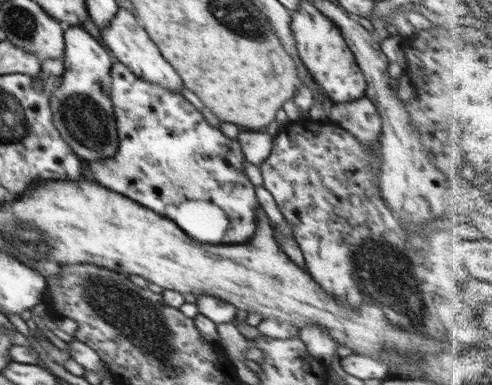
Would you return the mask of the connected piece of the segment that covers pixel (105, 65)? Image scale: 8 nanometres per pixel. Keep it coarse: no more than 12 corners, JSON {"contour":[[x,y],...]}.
{"contour":[[66,29],[52,124],[82,160],[116,155],[113,58]]}

